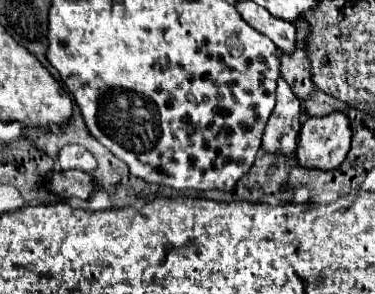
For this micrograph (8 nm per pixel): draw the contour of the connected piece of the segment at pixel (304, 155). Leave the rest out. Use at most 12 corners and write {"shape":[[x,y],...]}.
{"shape":[[335,111],[309,117],[299,135],[303,167],[335,169],[351,121]]}

